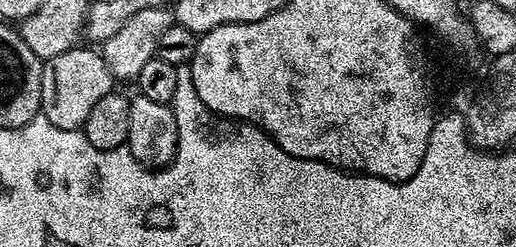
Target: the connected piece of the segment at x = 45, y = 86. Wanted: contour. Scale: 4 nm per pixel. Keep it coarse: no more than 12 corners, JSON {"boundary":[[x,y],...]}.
{"boundary":[[103,53],[44,62],[40,114],[80,130],[114,90]]}

